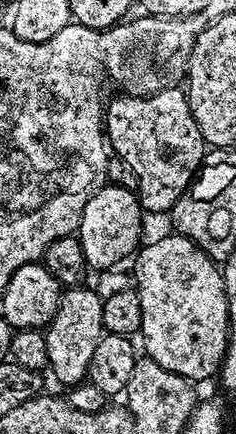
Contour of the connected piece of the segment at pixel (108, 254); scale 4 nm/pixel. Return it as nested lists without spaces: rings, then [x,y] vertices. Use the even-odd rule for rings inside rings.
[[[112,184],[102,185],[87,200],[83,208],[81,222],[75,231],[80,239],[86,267],[94,271],[112,270],[122,265],[124,258],[134,253],[142,245],[140,230],[142,216],[140,201],[134,191]]]

